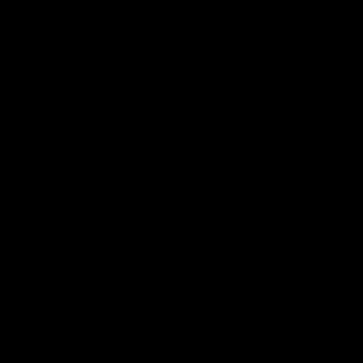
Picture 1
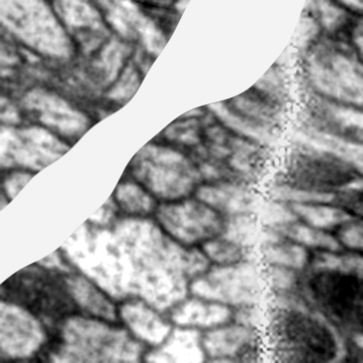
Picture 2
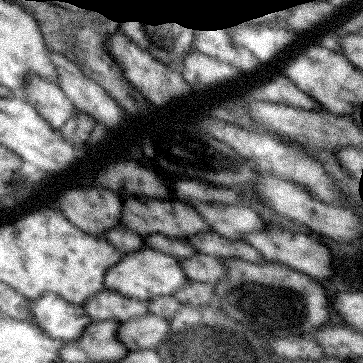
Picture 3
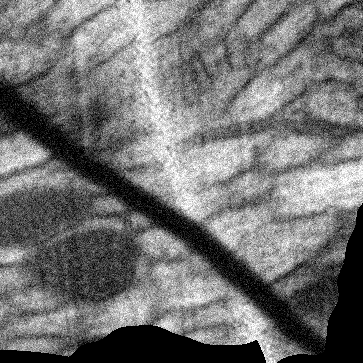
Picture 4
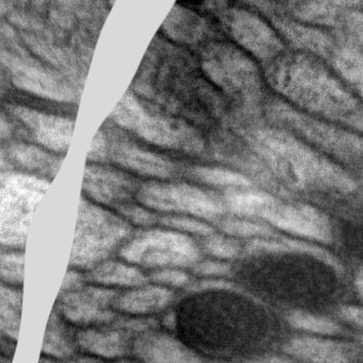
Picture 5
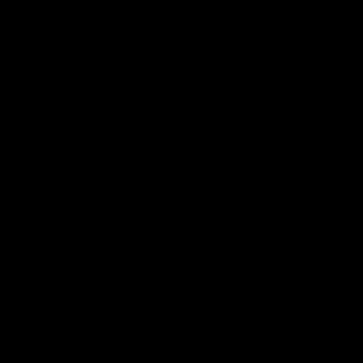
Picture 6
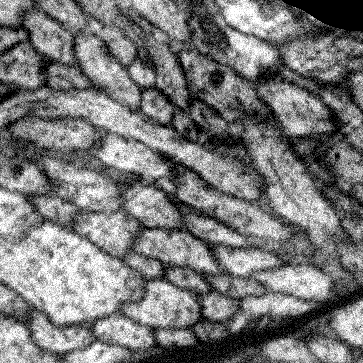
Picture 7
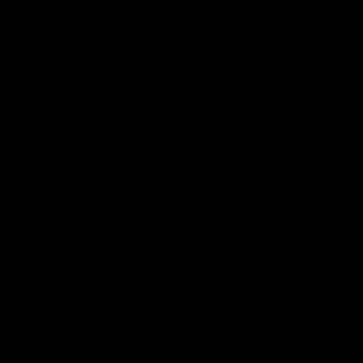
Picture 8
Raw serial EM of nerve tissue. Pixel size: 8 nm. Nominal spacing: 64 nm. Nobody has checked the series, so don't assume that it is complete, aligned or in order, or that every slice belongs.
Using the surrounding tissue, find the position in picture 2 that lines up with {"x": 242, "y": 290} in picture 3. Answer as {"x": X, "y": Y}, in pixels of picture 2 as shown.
{"x": 314, "y": 273}

